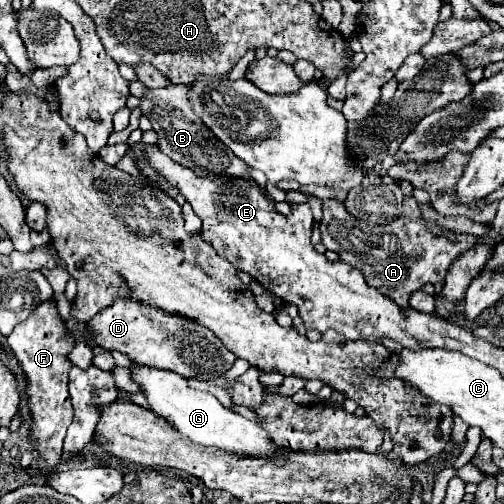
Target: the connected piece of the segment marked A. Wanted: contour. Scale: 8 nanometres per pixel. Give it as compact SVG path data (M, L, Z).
M409 197L403 203L403 213L389 225L367 225L347 213L345 205L337 199L323 201L323 219L321 219L321 241L327 249L337 251L341 261L347 261L355 269L365 275L367 285L375 287L383 295L391 297L397 305L409 305L409 293L417 291L423 283L433 283L443 287L445 275L451 263L473 249L481 237L457 233L457 231L441 231L441 235L427 229L421 217L421 205L415 197Z

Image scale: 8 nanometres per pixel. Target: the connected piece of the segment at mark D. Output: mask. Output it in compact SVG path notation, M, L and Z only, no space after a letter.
M117 297L111 307L99 311L91 321L87 321L87 331L101 347L109 351L115 349L127 353L141 365L169 369L183 375L185 379L213 381L229 371L235 361L235 355L227 351L225 345L197 321L175 317L175 313L167 315L167 311L159 307L143 305L141 301L127 301L123 297Z

